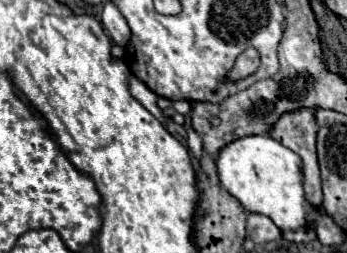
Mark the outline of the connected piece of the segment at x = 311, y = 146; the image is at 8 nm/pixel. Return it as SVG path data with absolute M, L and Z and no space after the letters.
M299 109L283 113L275 121L275 127L271 127L269 135L303 159L305 197L315 209L319 209L323 193L321 193L321 177L315 151L315 135L317 135L315 111L317 109Z

